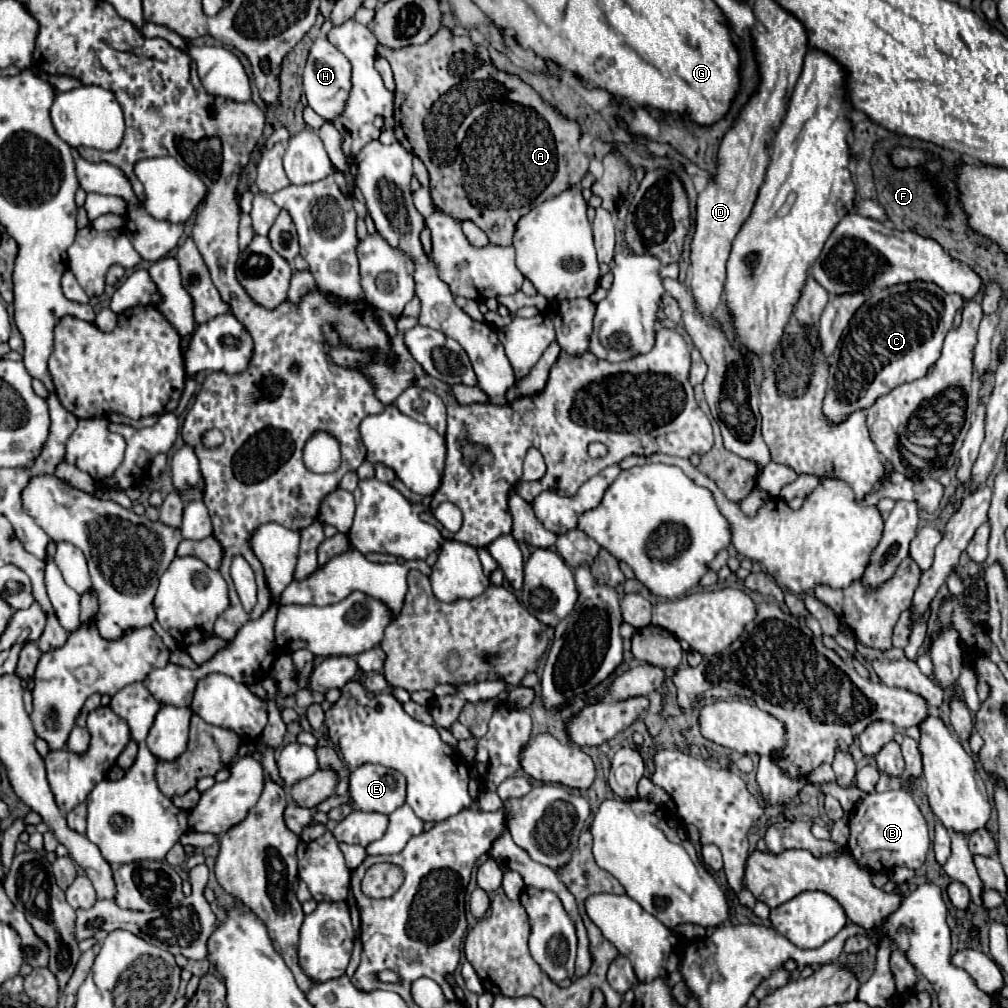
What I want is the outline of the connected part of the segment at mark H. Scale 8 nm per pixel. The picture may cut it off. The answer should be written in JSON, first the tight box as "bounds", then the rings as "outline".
{"bounds":[303,37,351,123],"outline":[[[319,37],[309,51],[309,59],[307,59],[307,65],[303,71],[303,93],[309,101],[309,107],[319,117],[333,123],[333,119],[337,119],[337,115],[341,115],[341,111],[345,111],[349,91],[351,91],[351,63],[349,63],[349,59],[345,59],[345,55],[341,55],[327,39]]]}

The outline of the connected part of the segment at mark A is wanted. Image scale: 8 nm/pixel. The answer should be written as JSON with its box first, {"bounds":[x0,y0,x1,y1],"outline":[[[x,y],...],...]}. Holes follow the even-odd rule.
{"bounds":[377,27,589,245],"outline":[[[441,27],[423,45],[409,45],[409,47],[401,47],[401,49],[391,49],[391,47],[381,47],[381,43],[379,43],[377,45],[377,55],[385,57],[391,63],[395,85],[397,85],[397,89],[395,89],[395,95],[397,95],[395,97],[395,135],[397,135],[399,143],[407,151],[411,151],[413,155],[417,155],[425,163],[425,167],[429,169],[429,175],[431,175],[431,197],[433,197],[435,207],[437,209],[443,209],[445,213],[453,215],[459,221],[471,219],[473,223],[477,223],[487,233],[487,237],[489,237],[491,243],[495,243],[495,245],[511,245],[511,237],[513,237],[513,231],[515,231],[517,221],[525,213],[529,213],[533,209],[533,205],[543,203],[543,201],[547,201],[547,199],[563,193],[565,189],[569,189],[573,185],[579,185],[581,179],[583,179],[583,175],[587,173],[587,169],[589,169],[589,157],[579,147],[579,139],[581,139],[581,127],[579,127],[579,123],[573,121],[573,119],[567,119],[557,107],[545,103],[543,97],[531,85],[523,83],[517,75],[499,71],[493,65],[487,47],[473,43],[471,37],[457,37],[457,35],[451,33],[451,29]],[[419,115],[425,115],[425,119],[419,121]]]}

